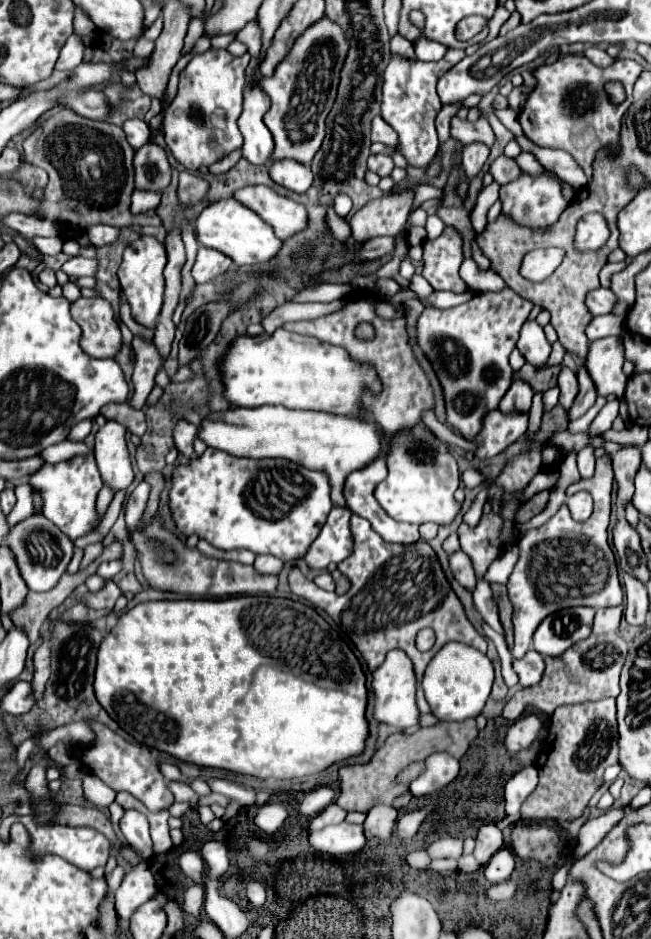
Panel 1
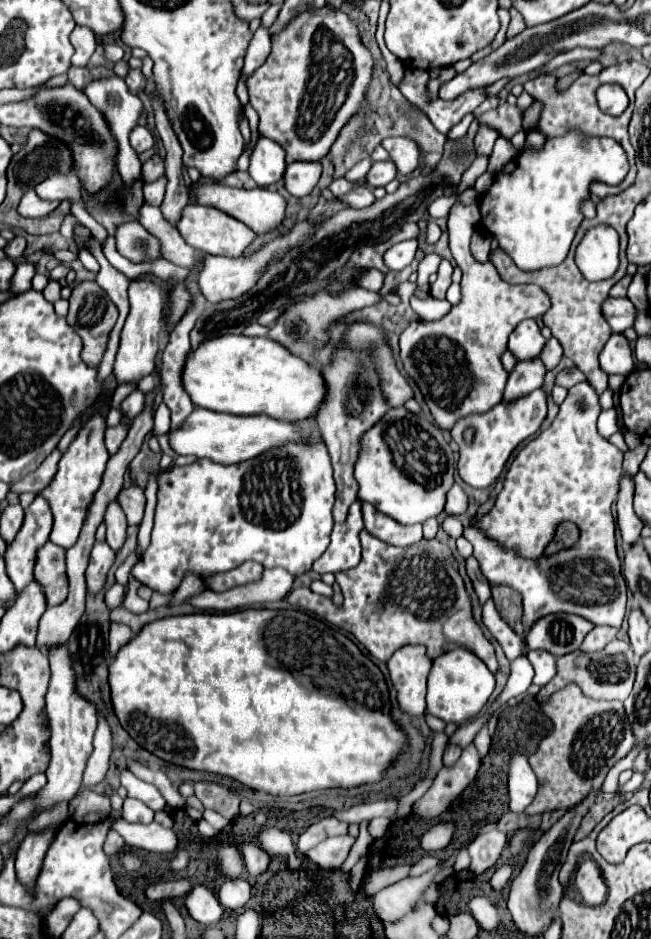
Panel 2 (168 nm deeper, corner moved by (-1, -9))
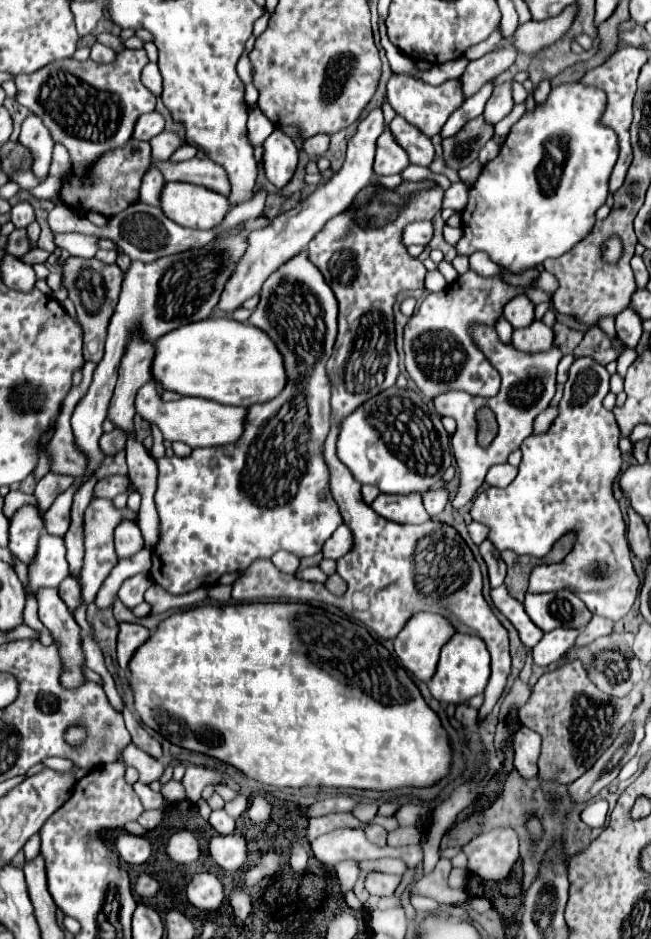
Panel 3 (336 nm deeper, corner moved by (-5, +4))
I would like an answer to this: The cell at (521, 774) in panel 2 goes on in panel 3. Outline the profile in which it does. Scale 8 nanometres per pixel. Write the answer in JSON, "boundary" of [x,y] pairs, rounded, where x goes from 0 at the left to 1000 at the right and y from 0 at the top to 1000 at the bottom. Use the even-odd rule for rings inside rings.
{"boundary":[[[800,774],[788,785],[788,800],[791,800],[788,815],[791,815],[794,823],[803,830],[819,830],[825,825],[825,808],[828,808],[828,800],[831,800],[831,785],[822,778]]]}

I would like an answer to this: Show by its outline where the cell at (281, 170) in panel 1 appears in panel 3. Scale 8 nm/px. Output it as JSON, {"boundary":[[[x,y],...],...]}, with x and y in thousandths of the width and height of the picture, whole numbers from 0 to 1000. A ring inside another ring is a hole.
{"boundary":[[[502,144],[475,146],[475,148],[469,148],[469,152],[465,152],[465,161],[469,161],[472,167],[478,167],[478,169],[487,169],[487,167],[499,165],[502,159],[505,159],[505,146],[502,146]]]}

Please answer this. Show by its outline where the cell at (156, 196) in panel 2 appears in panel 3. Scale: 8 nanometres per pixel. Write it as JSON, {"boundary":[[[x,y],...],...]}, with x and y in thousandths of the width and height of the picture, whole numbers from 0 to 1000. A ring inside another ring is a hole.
{"boundary":[[[278,154],[278,157],[269,161],[269,165],[263,165],[263,174],[293,169],[293,167],[300,167],[300,163],[303,163],[300,157],[293,157],[293,154]]]}

